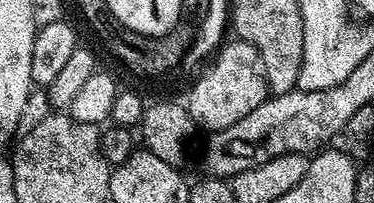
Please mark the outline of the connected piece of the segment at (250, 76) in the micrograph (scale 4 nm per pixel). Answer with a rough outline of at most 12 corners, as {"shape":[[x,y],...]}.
{"shape":[[248,41],[221,44],[188,93],[201,130],[230,127],[269,96]]}

